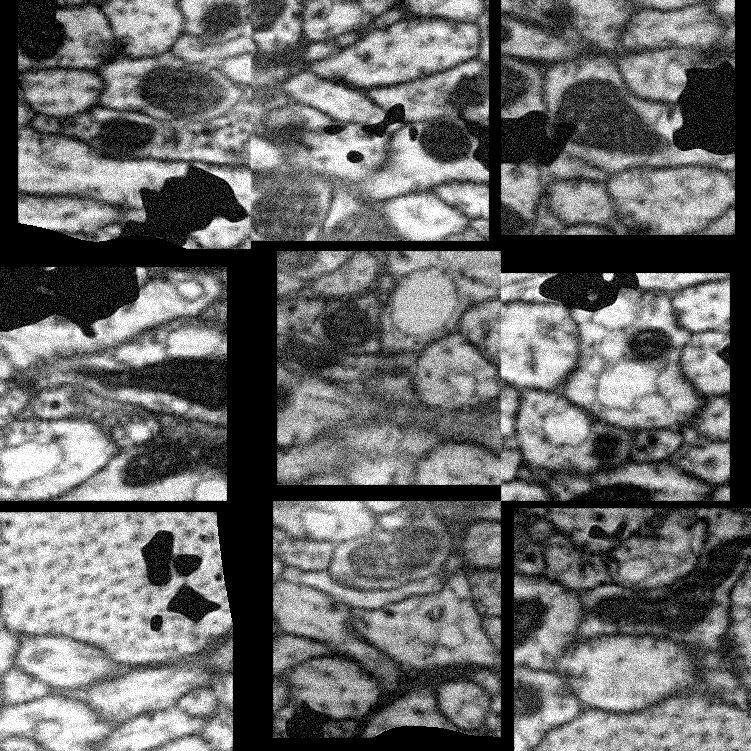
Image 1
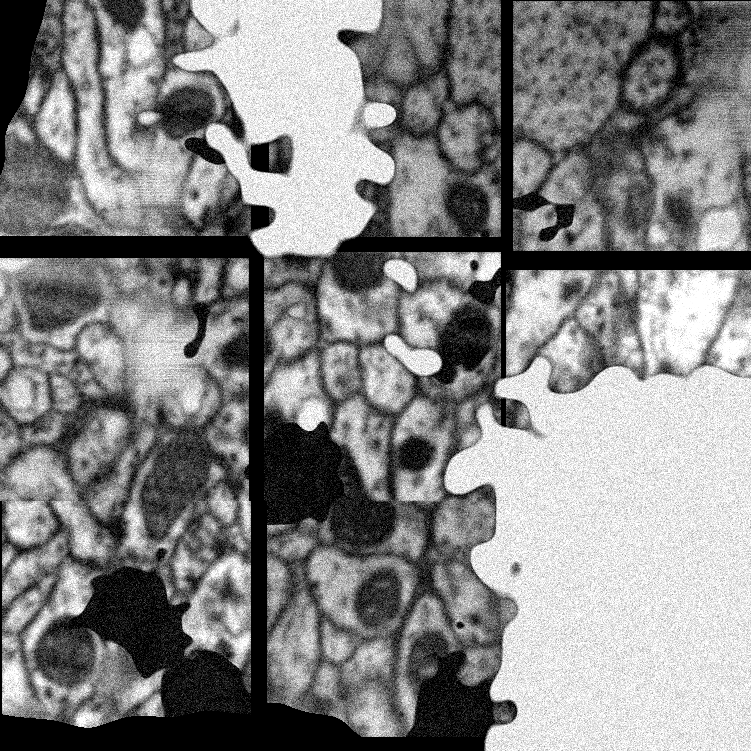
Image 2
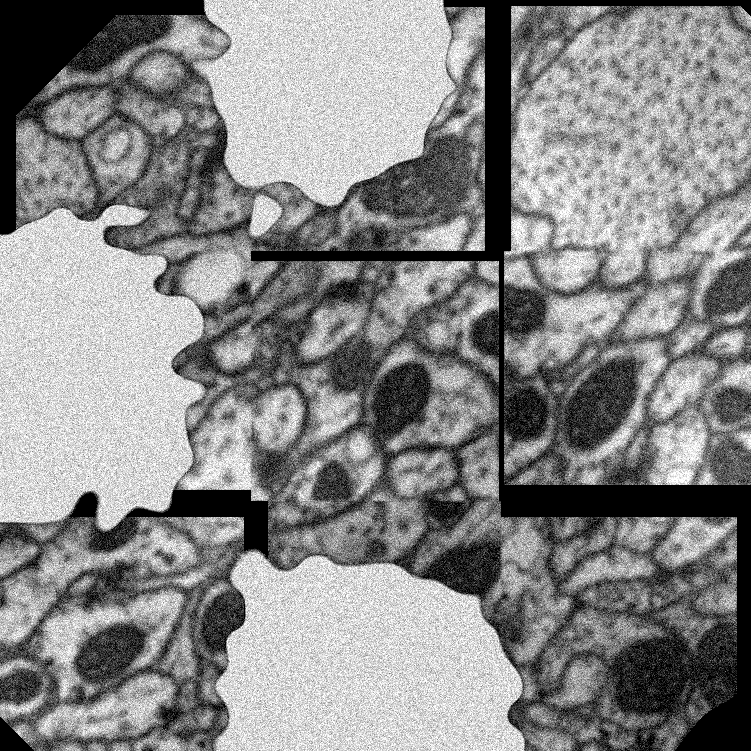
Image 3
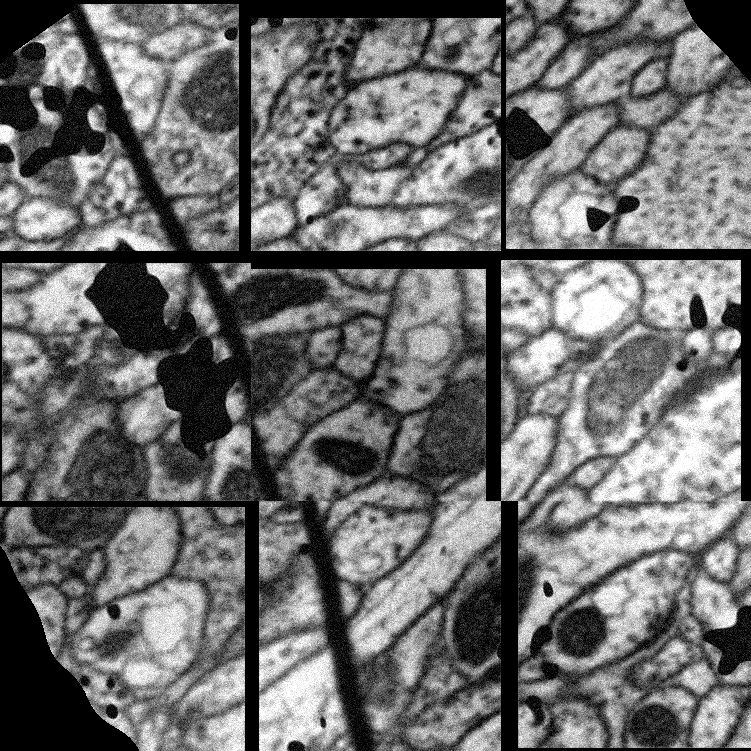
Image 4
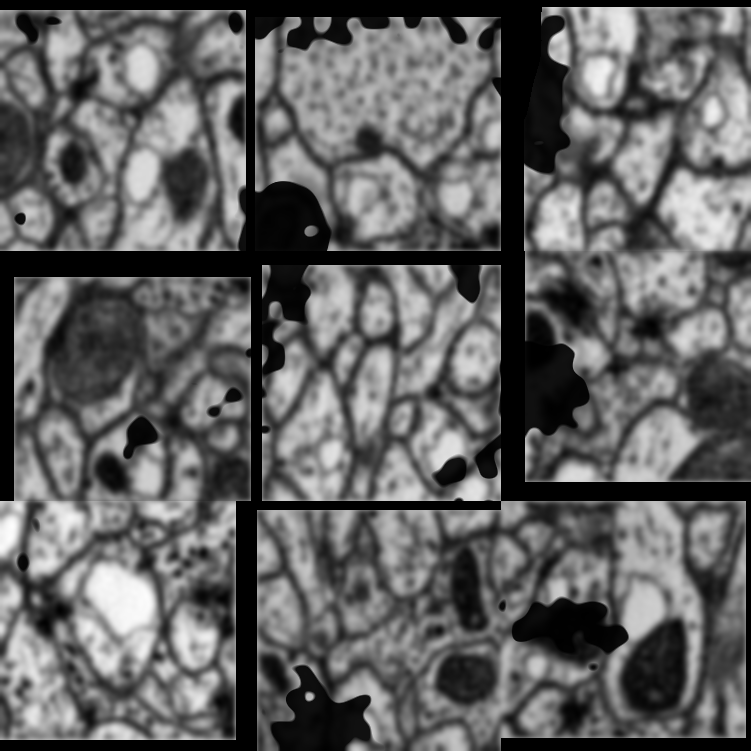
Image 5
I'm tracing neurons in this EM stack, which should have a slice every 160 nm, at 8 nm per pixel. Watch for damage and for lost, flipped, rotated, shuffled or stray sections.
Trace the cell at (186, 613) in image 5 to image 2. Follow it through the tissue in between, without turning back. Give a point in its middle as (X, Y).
(29, 521)

